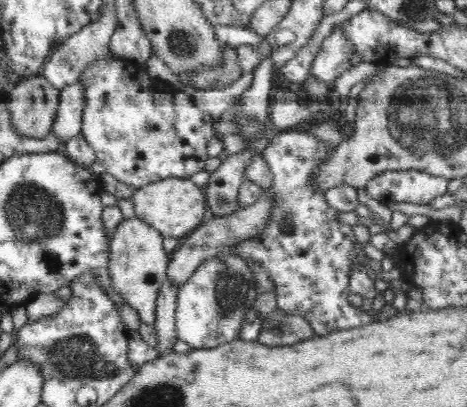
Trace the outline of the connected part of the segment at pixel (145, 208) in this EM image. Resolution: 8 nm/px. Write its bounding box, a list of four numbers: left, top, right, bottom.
[133,178,209,239]

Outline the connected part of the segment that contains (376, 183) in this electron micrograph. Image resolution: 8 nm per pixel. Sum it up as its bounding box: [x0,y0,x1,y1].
[364,170,449,204]

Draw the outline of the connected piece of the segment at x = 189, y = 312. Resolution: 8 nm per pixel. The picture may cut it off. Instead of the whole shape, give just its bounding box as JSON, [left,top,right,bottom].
[176,255,257,349]

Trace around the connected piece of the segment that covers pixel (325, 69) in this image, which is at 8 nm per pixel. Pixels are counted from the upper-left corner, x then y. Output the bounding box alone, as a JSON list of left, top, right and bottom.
[309,26,354,85]

